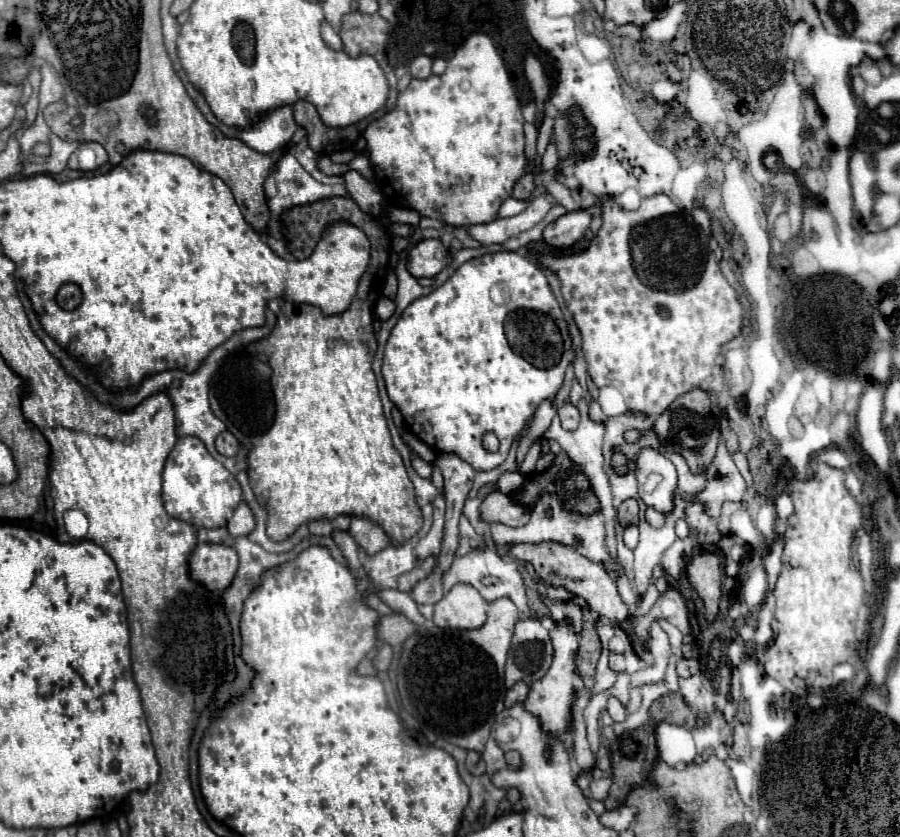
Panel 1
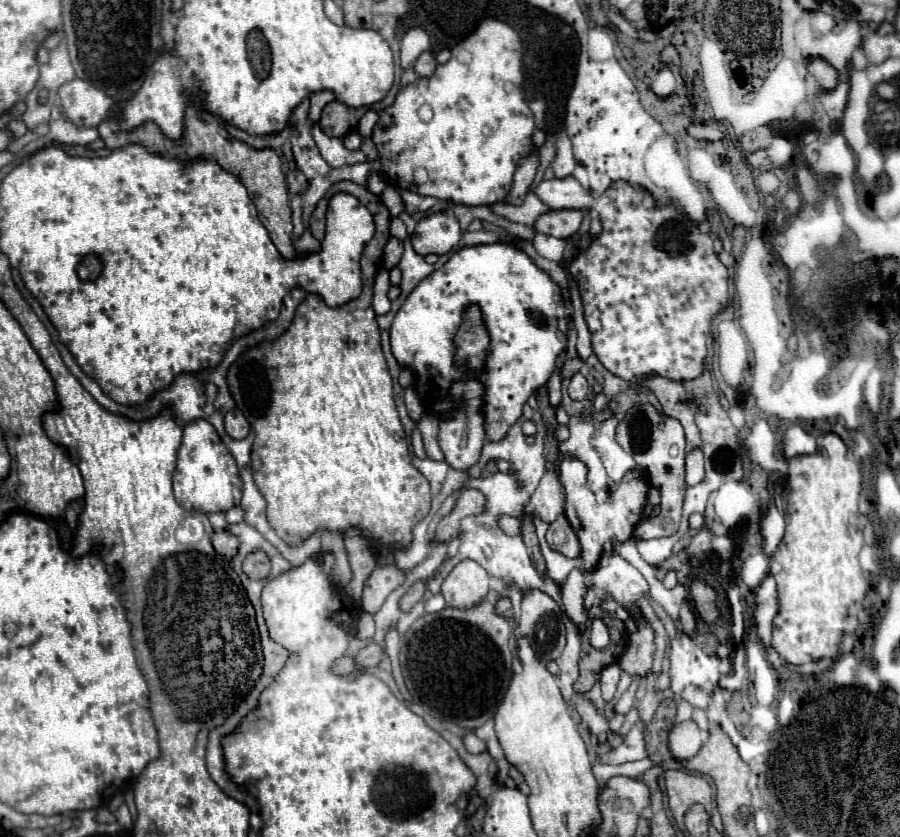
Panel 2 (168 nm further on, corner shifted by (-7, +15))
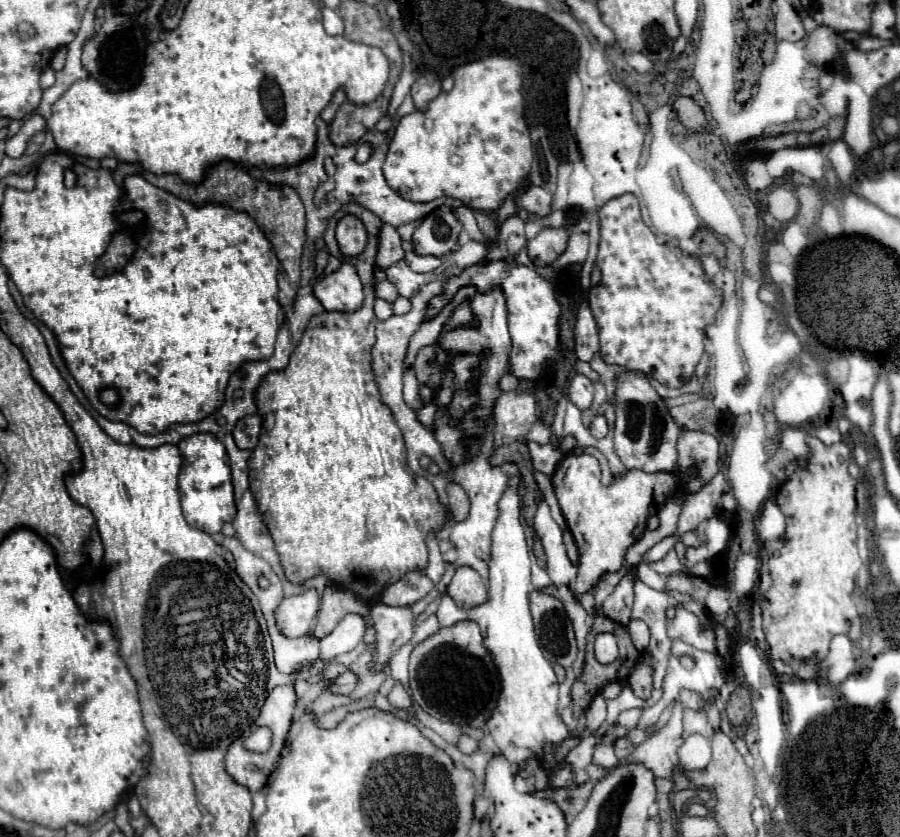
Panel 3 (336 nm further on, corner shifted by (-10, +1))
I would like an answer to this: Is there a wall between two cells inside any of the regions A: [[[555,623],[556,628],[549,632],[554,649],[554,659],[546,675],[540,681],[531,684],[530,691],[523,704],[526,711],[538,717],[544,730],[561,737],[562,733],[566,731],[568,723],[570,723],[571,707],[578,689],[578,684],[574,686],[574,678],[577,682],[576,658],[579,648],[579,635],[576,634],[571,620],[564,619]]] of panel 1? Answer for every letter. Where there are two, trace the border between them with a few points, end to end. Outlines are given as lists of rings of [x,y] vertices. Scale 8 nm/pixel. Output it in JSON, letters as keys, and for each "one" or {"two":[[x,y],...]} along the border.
{"A":"one"}

